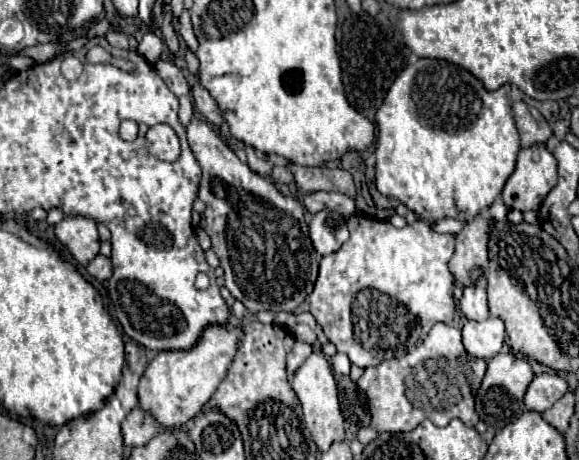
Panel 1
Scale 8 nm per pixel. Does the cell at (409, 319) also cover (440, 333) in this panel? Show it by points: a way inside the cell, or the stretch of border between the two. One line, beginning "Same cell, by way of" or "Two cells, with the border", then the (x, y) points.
Two cells, with the border (418, 341), (424, 340), (436, 323), (455, 324)

